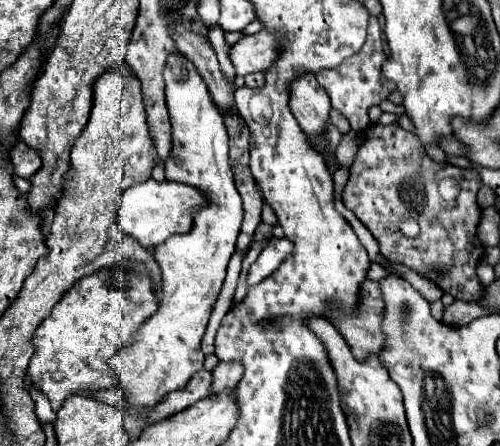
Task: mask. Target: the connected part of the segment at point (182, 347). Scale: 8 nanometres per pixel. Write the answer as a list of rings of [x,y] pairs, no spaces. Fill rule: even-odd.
[[[179,53],[167,57],[163,77],[173,143],[171,155],[165,161],[165,179],[193,185],[205,195],[207,205],[195,213],[193,227],[187,235],[171,237],[153,249],[153,257],[163,275],[159,309],[139,325],[125,347],[109,361],[117,375],[117,389],[123,393],[121,411],[123,415],[131,413],[131,417],[139,417],[145,407],[161,403],[203,367],[201,337],[221,291],[227,263],[235,253],[235,241],[243,221],[241,197],[229,165],[227,129],[223,115],[209,97],[205,81],[195,65]]]

